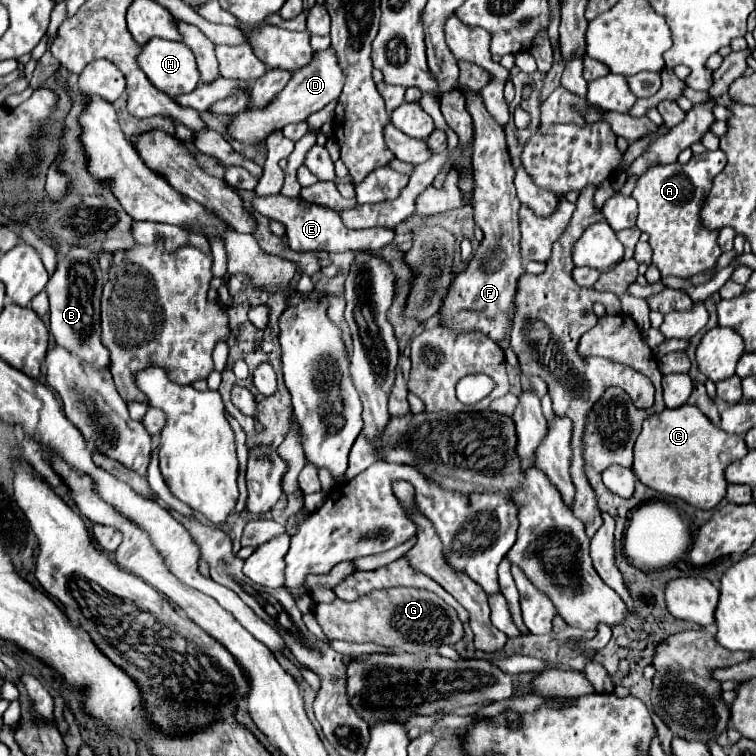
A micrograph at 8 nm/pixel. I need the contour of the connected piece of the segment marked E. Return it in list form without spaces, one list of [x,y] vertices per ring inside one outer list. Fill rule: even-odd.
[[[238,191],[240,197],[248,199],[254,210],[268,217],[270,220],[280,221],[288,227],[288,241],[290,249],[296,253],[342,253],[342,251],[358,251],[358,249],[382,249],[392,243],[394,231],[388,231],[384,227],[372,227],[372,229],[346,229],[344,223],[340,223],[340,215],[336,211],[308,203],[300,197],[290,199],[284,195],[270,195],[270,197],[256,197],[252,191]]]

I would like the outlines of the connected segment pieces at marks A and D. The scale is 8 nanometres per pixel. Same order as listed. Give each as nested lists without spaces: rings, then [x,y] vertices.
[[[706,151],[702,155],[694,155],[686,165],[682,163],[666,163],[666,165],[656,165],[648,169],[636,183],[632,197],[638,201],[638,229],[650,235],[650,247],[654,251],[652,263],[660,269],[662,277],[694,277],[704,271],[714,271],[718,257],[722,255],[722,249],[718,245],[718,229],[706,229],[700,221],[700,209],[712,189],[712,179],[716,173],[724,169],[726,155],[718,151]]]
[[[328,47],[326,51],[314,51],[312,61],[292,73],[290,83],[272,99],[272,103],[268,103],[264,109],[244,109],[244,111],[236,113],[226,123],[226,133],[230,139],[236,139],[244,145],[264,143],[270,133],[280,131],[282,127],[286,127],[290,123],[306,121],[310,113],[320,111],[330,101],[338,99],[342,87],[344,87],[344,71],[338,63],[334,47]]]

